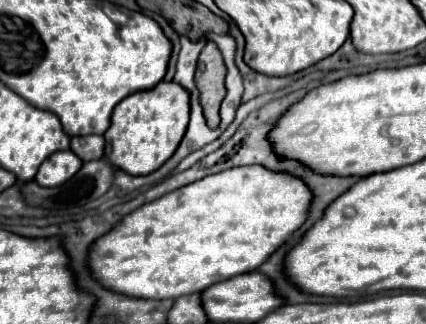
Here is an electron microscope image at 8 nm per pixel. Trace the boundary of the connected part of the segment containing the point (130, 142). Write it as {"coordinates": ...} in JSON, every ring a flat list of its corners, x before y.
{"coordinates":[[158,82,152,90,140,90,130,94,128,98,124,98,112,112,112,122,110,128,104,132,104,140,106,140,106,158,120,170,134,174,134,176,144,176,150,174,154,170,158,170,178,148,186,126,188,126,188,118,190,118,190,94,188,90,184,90,180,84,176,82]]}

